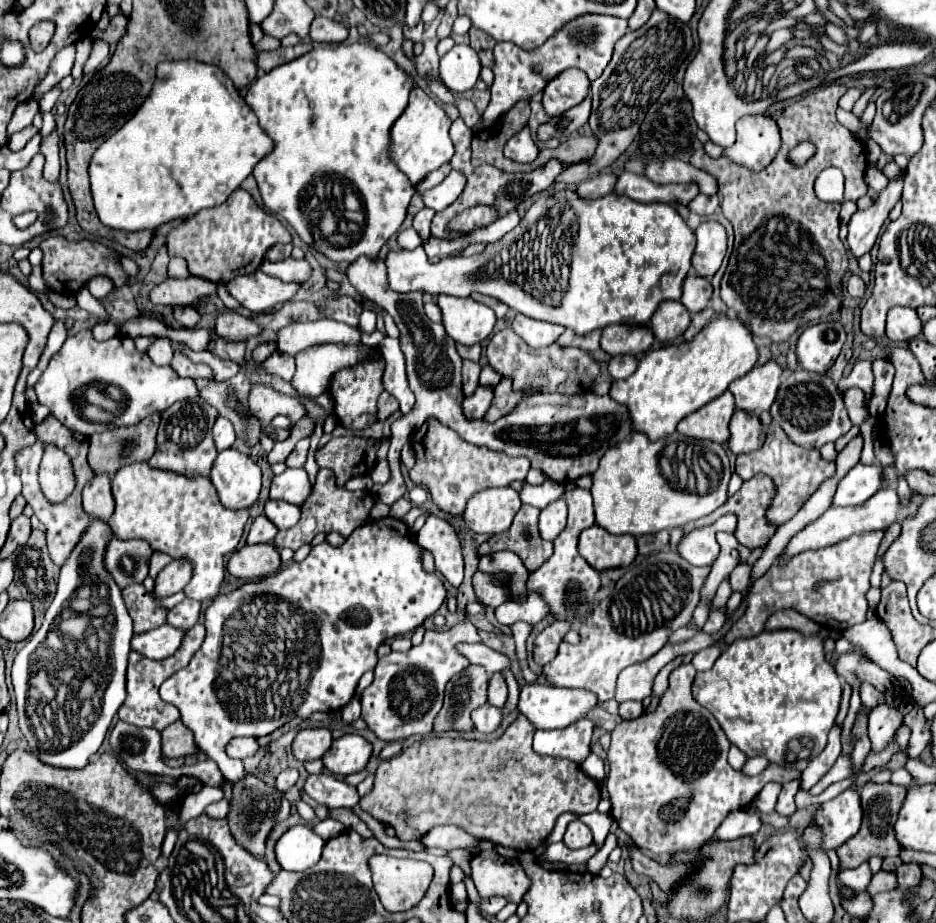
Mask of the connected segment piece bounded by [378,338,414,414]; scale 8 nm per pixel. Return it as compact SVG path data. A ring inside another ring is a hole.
M384 338L380 342L380 352L386 360L386 370L384 370L384 388L396 396L400 402L400 412L406 414L414 406L414 394L408 388L406 380L406 368L404 368L404 354L400 350L398 340L394 338Z

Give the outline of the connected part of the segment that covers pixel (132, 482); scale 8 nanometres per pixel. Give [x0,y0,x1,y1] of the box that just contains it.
[108,462,250,602]

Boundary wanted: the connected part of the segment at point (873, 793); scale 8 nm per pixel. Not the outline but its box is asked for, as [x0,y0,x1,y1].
[836,782,906,870]

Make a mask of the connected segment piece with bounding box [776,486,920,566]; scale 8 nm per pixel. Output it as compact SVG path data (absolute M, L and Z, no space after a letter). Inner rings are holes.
M880 488L872 498L868 498L864 504L860 506L848 506L848 508L838 508L838 506L830 506L818 520L810 522L808 526L804 526L796 536L792 536L792 540L788 542L788 546L784 548L784 554L778 558L778 566L786 566L796 554L804 552L804 550L818 550L830 544L836 544L844 538L850 538L854 534L864 534L864 532L876 532L876 530L884 530L888 528L892 522L902 522L906 518L906 514L914 514L916 506L920 502L920 496L914 494L914 500L908 508L900 506L898 502L898 494L894 488Z

